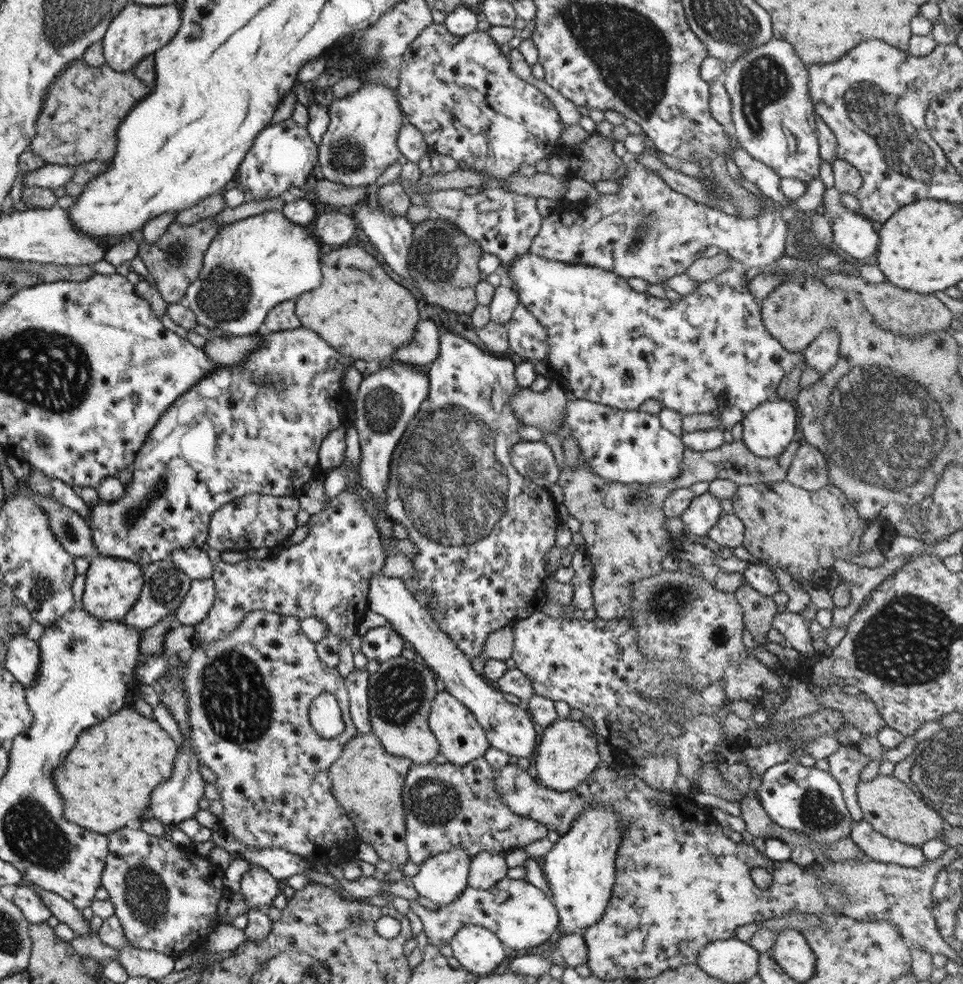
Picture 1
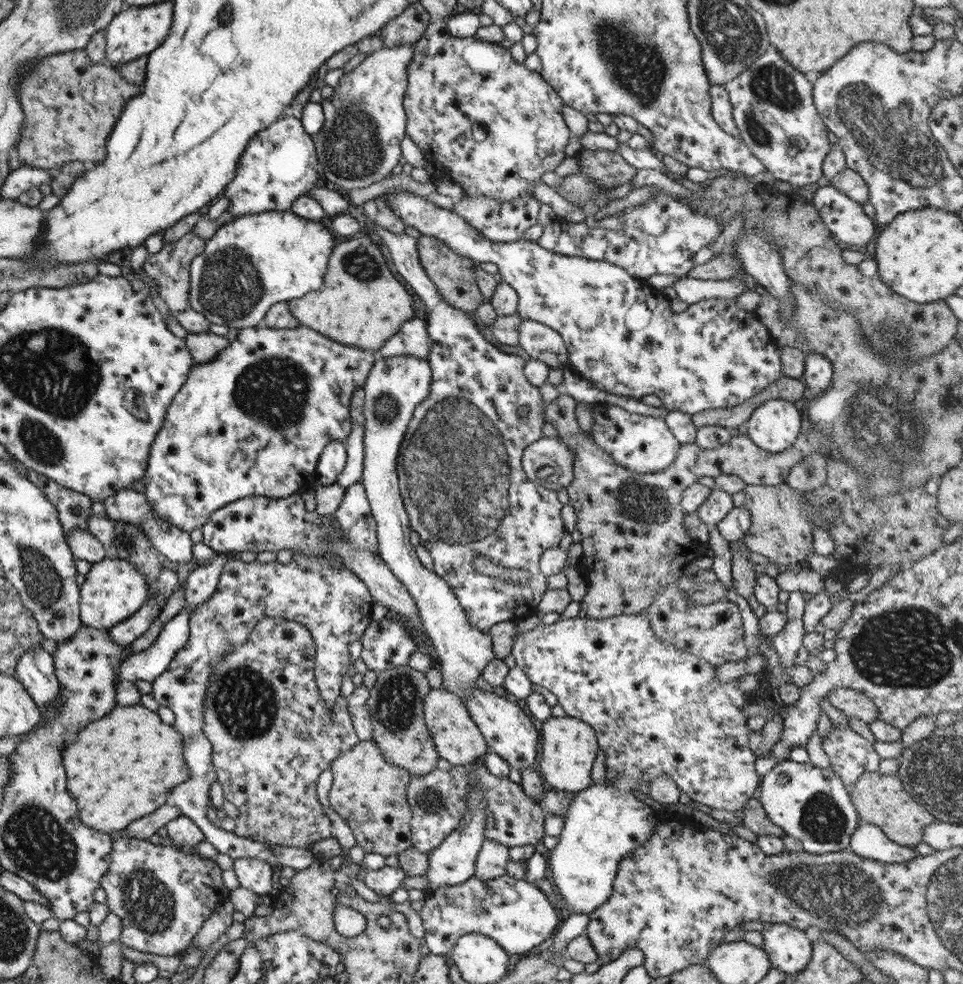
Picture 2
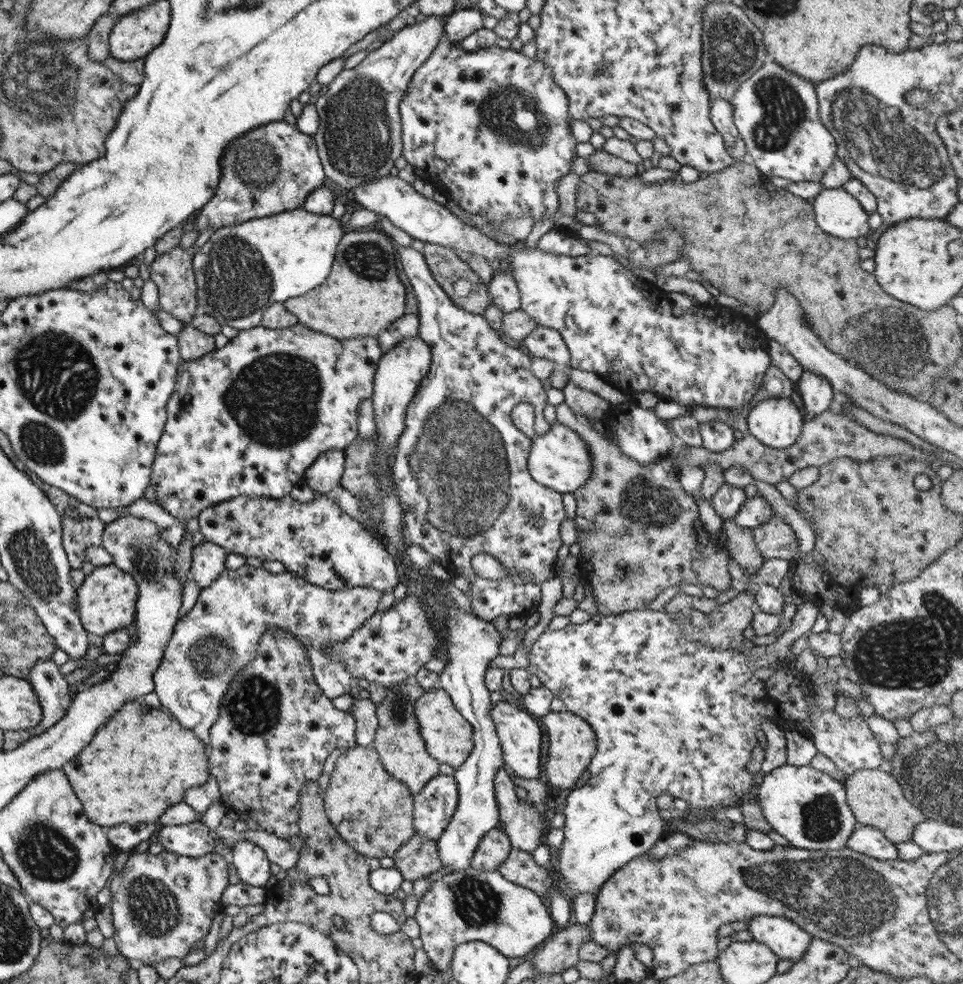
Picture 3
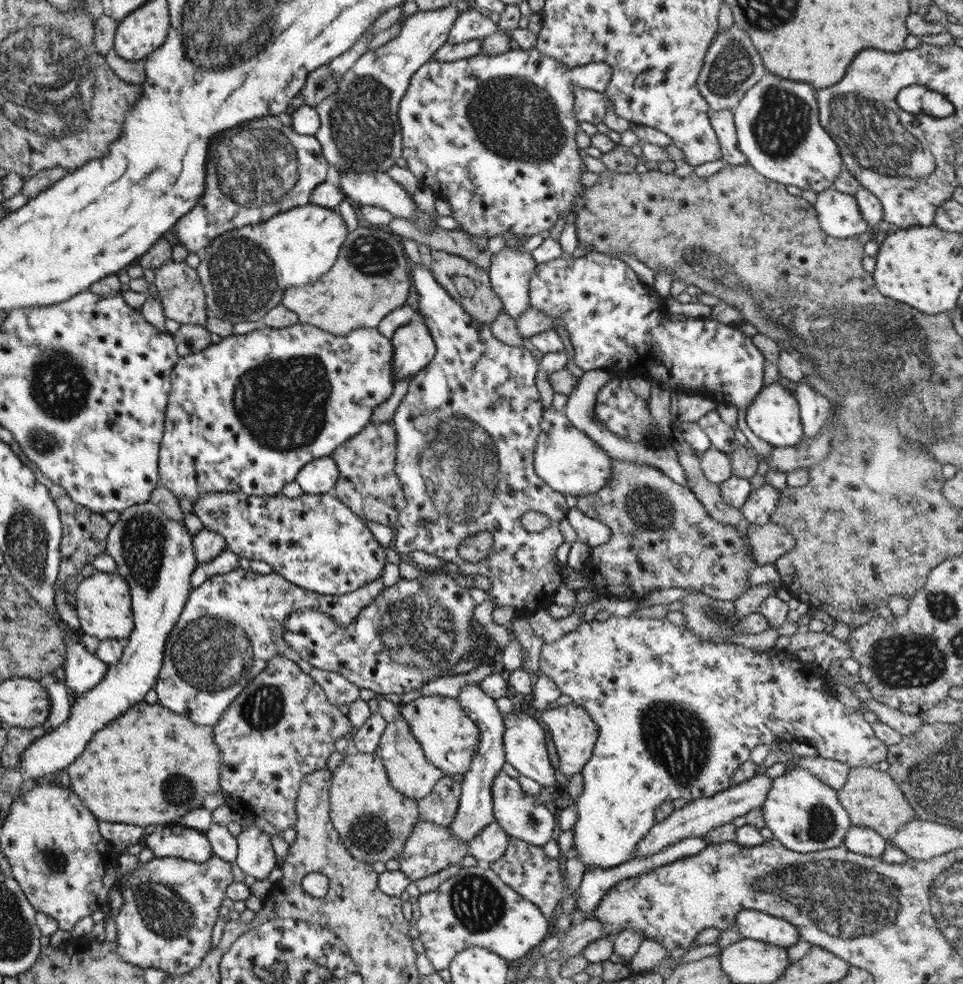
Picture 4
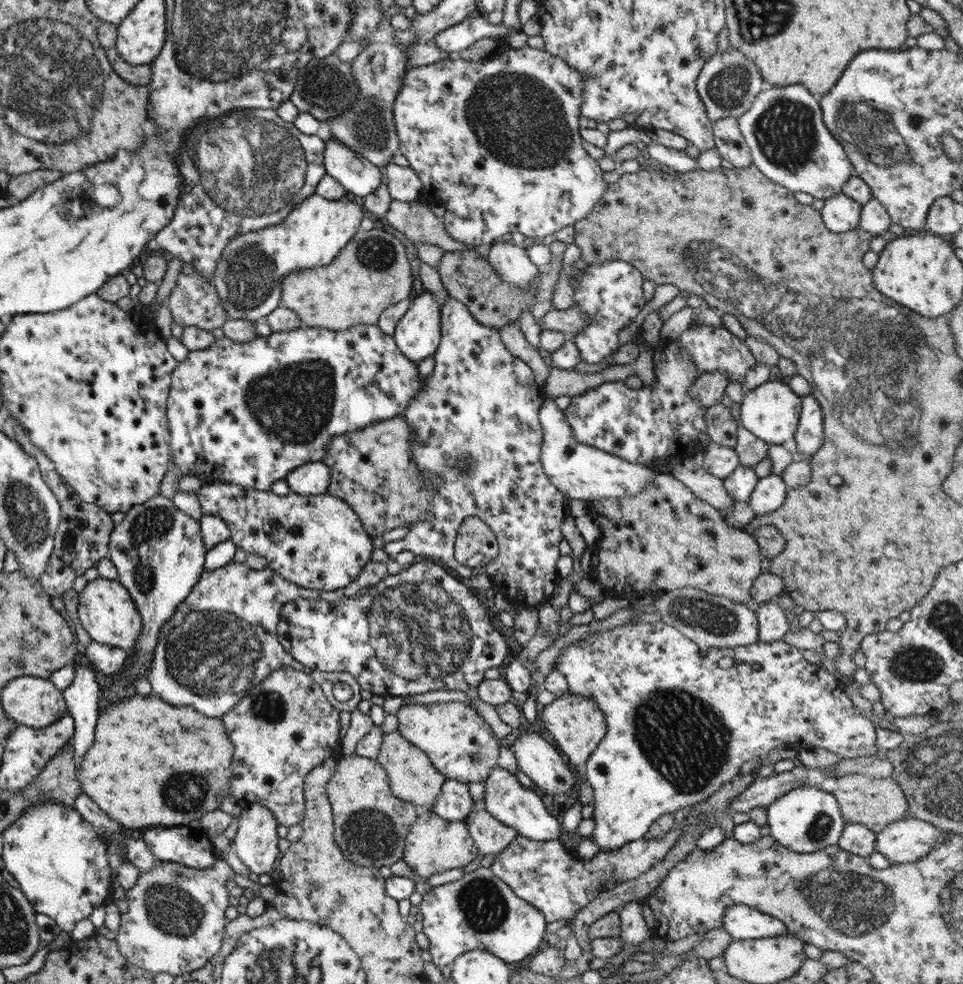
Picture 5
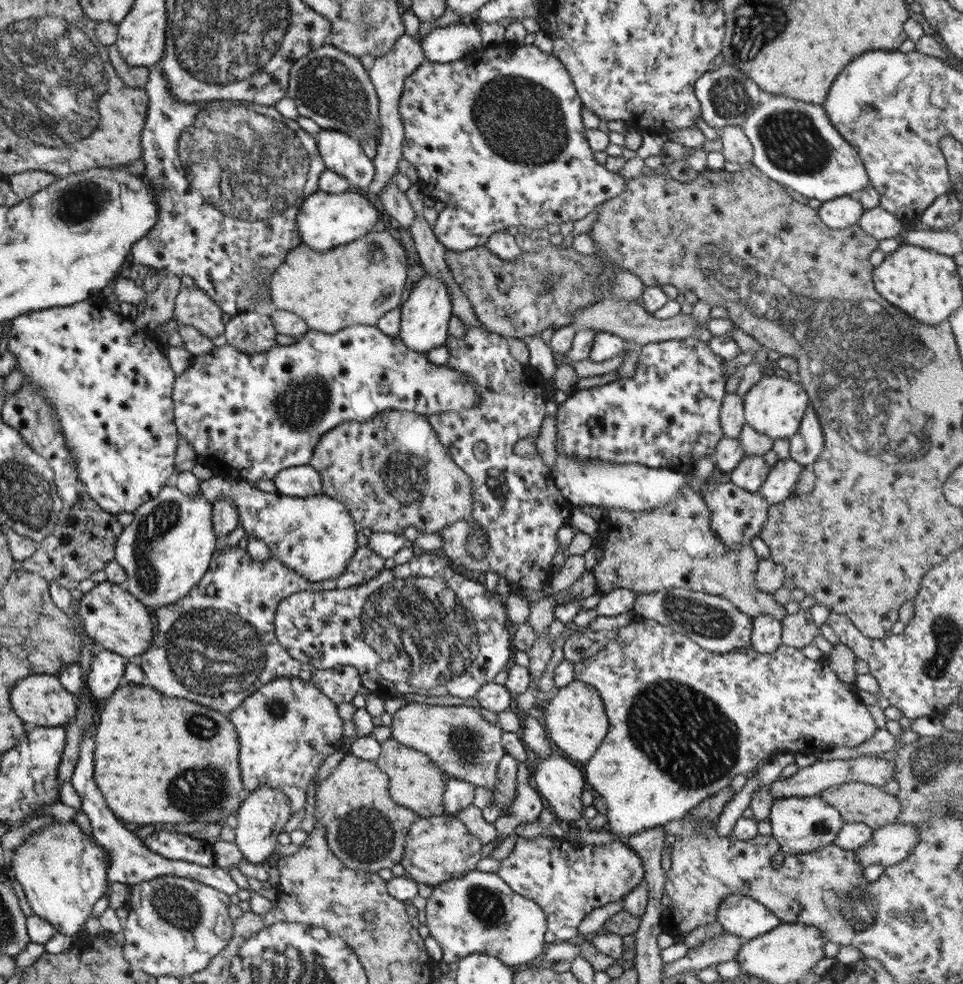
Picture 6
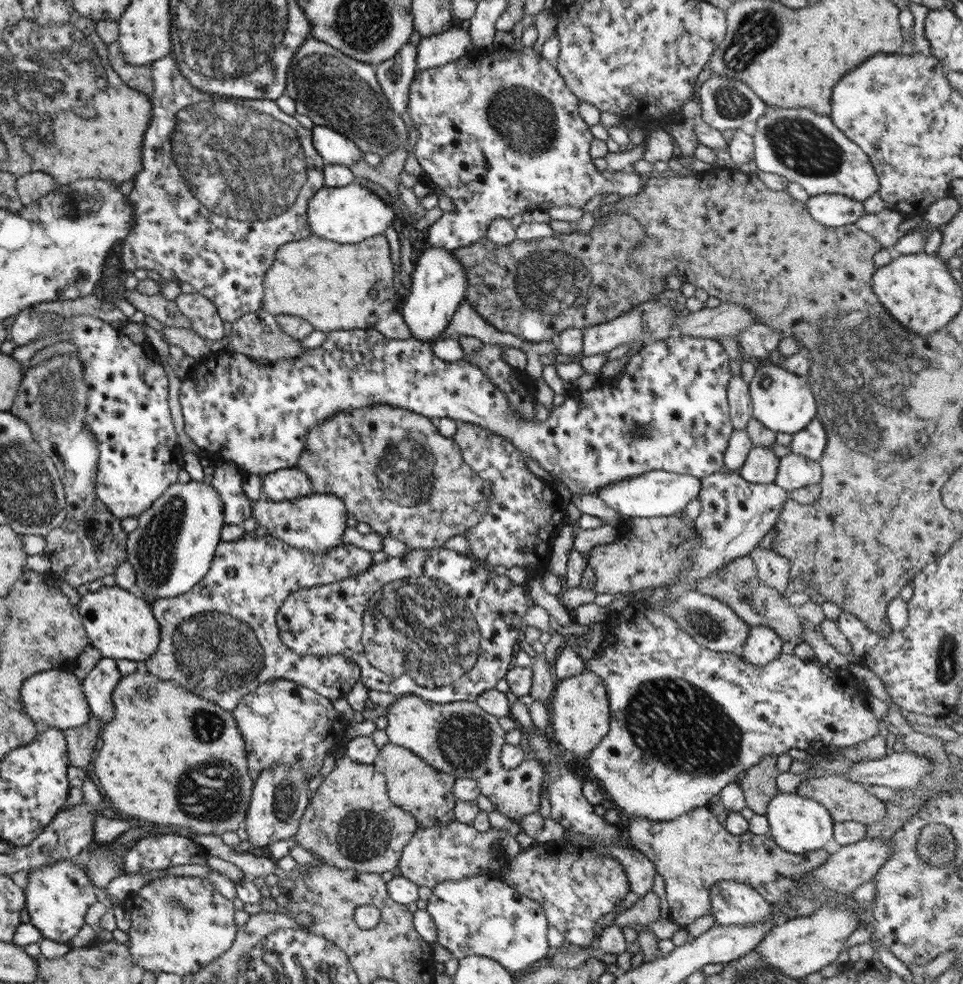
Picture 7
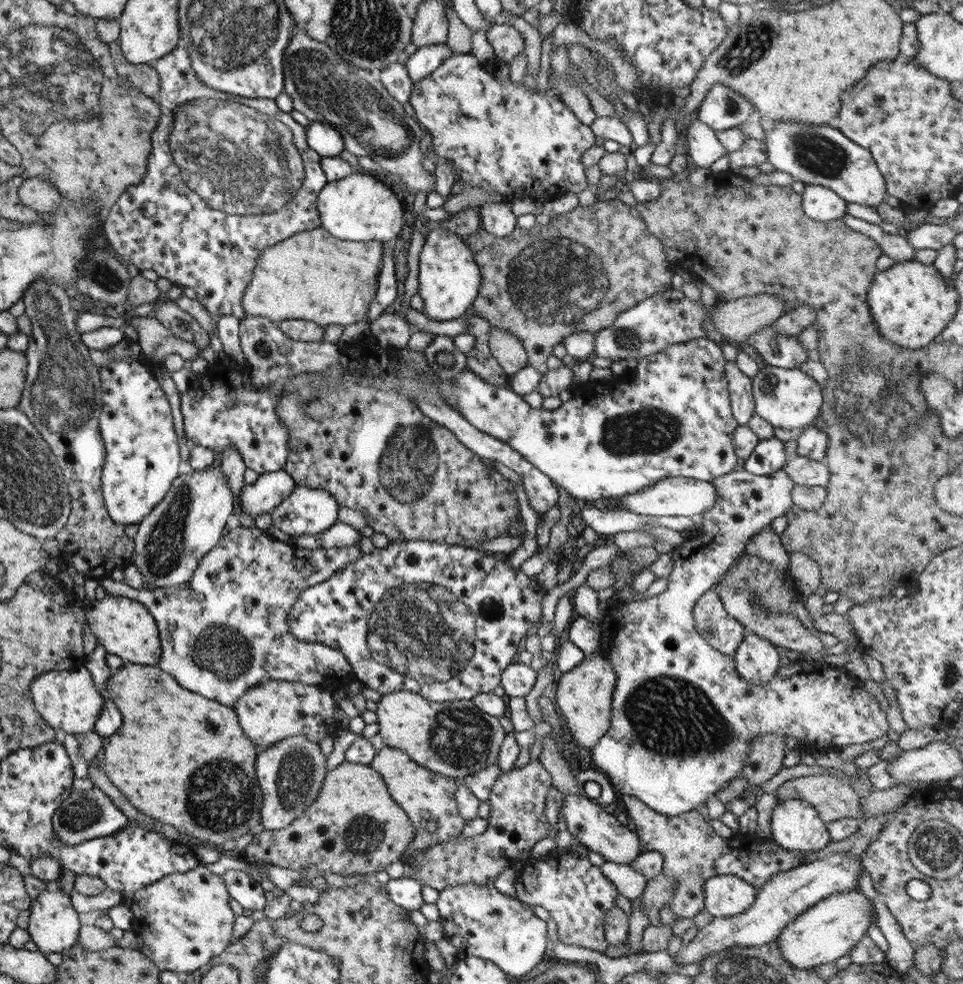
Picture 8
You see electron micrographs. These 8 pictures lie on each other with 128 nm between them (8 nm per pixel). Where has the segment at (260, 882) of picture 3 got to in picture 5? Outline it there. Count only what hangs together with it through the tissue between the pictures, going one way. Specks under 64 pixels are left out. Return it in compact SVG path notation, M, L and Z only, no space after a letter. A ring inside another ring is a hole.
M251 803L242 805L242 810L237 817L237 830L231 843L232 851L248 872L260 876L262 879L277 865L280 854L277 846L277 822L273 813L262 804Z

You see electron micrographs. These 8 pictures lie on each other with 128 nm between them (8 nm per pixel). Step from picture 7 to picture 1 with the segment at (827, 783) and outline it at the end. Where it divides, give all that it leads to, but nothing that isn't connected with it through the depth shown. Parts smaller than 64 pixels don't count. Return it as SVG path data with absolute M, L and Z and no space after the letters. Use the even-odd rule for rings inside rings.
M877 774L871 780L859 780L855 796L862 820L868 822L873 830L879 831L879 834L897 842L920 847L927 840L936 838L938 830L946 826L943 816L937 814L893 775Z

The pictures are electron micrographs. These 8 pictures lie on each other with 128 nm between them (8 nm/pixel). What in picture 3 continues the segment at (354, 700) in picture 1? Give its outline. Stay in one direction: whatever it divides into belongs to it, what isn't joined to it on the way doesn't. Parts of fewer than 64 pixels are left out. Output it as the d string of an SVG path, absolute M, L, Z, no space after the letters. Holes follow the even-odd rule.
M357 699L348 711L354 718L355 745L371 746L378 725L376 706L369 699Z

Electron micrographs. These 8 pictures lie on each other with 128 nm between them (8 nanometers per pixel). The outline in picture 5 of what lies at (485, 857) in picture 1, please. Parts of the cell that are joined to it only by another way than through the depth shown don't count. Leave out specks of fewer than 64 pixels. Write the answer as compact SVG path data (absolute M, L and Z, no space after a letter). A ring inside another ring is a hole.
M485 809L468 813L465 823L473 844L484 855L501 852L518 835L514 828L501 824Z

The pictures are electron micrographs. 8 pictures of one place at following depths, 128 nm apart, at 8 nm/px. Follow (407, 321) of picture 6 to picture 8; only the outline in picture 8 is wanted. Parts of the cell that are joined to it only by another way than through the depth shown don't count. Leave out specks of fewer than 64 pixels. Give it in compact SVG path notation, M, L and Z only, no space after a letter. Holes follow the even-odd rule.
M441 225L429 230L424 236L424 242L418 257L418 294L423 299L423 311L421 313L427 318L439 322L463 316L479 290L479 283L480 272L467 243Z

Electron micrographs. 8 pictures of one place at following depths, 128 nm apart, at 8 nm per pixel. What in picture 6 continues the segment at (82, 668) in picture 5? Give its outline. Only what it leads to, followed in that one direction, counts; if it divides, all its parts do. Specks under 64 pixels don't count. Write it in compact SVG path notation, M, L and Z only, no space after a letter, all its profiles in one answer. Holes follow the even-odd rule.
M93 728L84 730L84 733L80 738L78 761L76 762L70 778L72 787L80 796L80 810L85 814L85 816L87 816L90 822L93 840L95 840L95 843L101 846L104 850L107 850L110 854L110 865L107 869L107 890L105 890L105 892L103 892L103 896L95 902L95 905L91 910L91 915L93 914L94 917L99 918L103 913L103 910L108 908L108 892L109 887L111 887L113 883L119 882L121 884L131 886L136 883L149 881L153 878L164 875L172 875L195 880L196 882L205 884L206 886L223 892L224 894L235 895L239 889L225 870L221 870L220 867L215 865L201 867L184 861L171 861L159 856L158 854L153 854L153 852L151 852L142 843L142 839L139 837L139 834L126 830L117 818L113 818L111 810L105 806L105 800L103 800L103 796L99 794L99 790L97 790L95 782L93 782L93 776L91 776L91 772L93 772L93 758L91 758L94 744L93 737Z

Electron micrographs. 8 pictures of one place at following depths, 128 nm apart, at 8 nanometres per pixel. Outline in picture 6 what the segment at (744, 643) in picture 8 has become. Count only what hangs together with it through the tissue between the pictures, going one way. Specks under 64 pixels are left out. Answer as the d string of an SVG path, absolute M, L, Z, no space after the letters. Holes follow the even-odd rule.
M767 614L752 619L749 648L759 654L771 654L781 645L781 621Z

